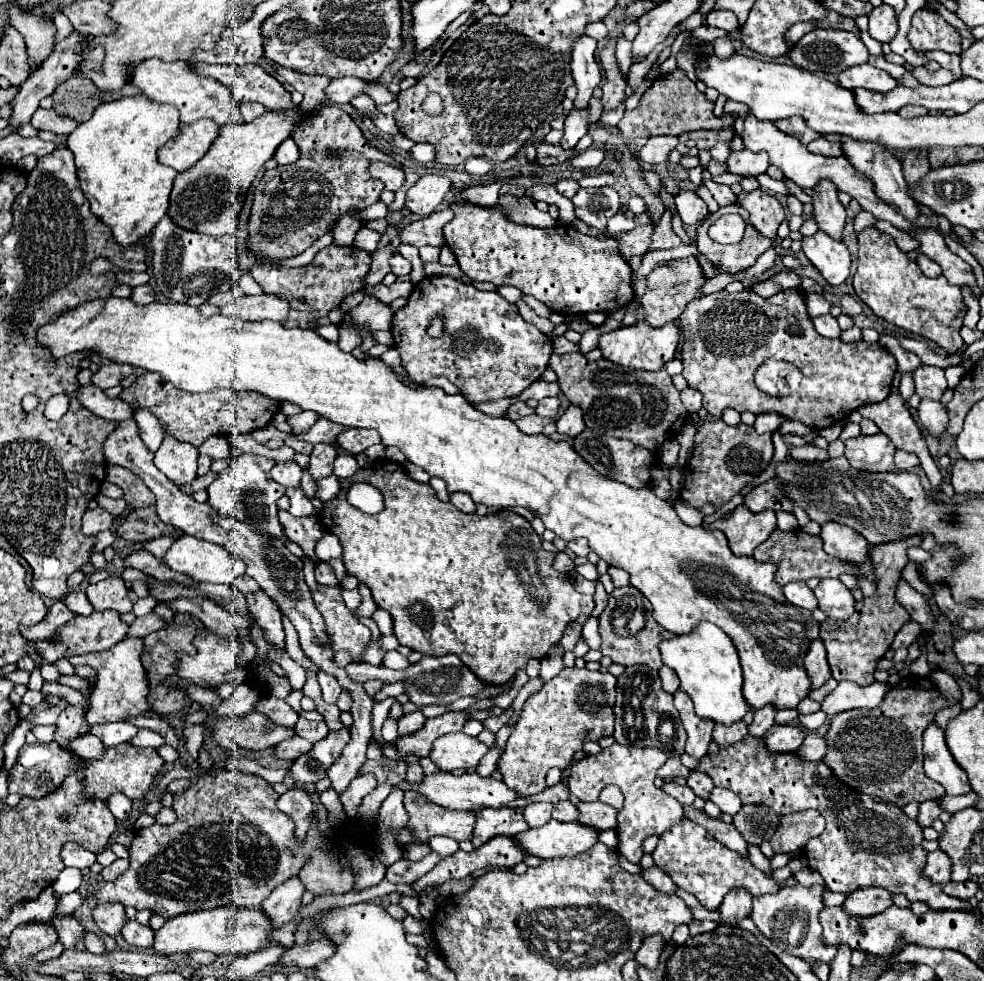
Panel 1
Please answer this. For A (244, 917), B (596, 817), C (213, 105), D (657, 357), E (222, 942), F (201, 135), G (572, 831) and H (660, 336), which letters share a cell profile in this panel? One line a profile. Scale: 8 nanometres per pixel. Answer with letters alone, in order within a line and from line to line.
A E
B
C
D H
F
G

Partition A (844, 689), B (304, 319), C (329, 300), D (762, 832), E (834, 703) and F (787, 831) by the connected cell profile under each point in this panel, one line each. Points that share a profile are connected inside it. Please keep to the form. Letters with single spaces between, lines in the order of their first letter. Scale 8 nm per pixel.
A E
B C
D
F

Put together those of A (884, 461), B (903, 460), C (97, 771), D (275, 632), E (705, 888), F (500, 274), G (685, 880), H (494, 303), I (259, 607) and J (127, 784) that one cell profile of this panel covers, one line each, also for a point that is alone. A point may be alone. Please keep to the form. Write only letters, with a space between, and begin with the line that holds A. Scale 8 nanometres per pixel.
A
B
C J
D I
E G
F
H

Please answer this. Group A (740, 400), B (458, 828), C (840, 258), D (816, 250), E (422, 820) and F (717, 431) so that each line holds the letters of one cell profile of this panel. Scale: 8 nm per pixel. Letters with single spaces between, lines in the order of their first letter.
A
B E
C D
F

